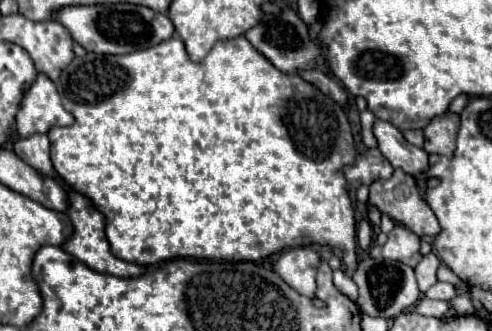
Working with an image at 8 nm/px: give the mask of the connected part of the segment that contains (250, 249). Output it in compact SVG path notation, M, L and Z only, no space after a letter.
M178 36L170 40L136 50L124 56L104 56L88 52L84 58L74 58L68 68L62 70L58 80L58 94L62 98L62 106L74 114L76 122L64 128L52 128L48 138L52 142L50 154L52 164L58 176L72 186L76 192L88 196L94 206L106 216L106 238L110 242L112 254L126 260L136 262L140 266L154 266L162 260L177 258L216 258L216 260L262 260L286 248L310 246L310 244L328 245L340 248L343 253L345 272L352 276L357 268L356 255L356 218L350 200L350 192L346 190L344 166L352 164L356 158L356 148L352 140L352 130L346 118L342 104L324 96L316 86L304 82L300 76L282 74L264 54L260 54L244 36L218 42L212 52L204 58L204 62L192 62L188 58L186 46Z

